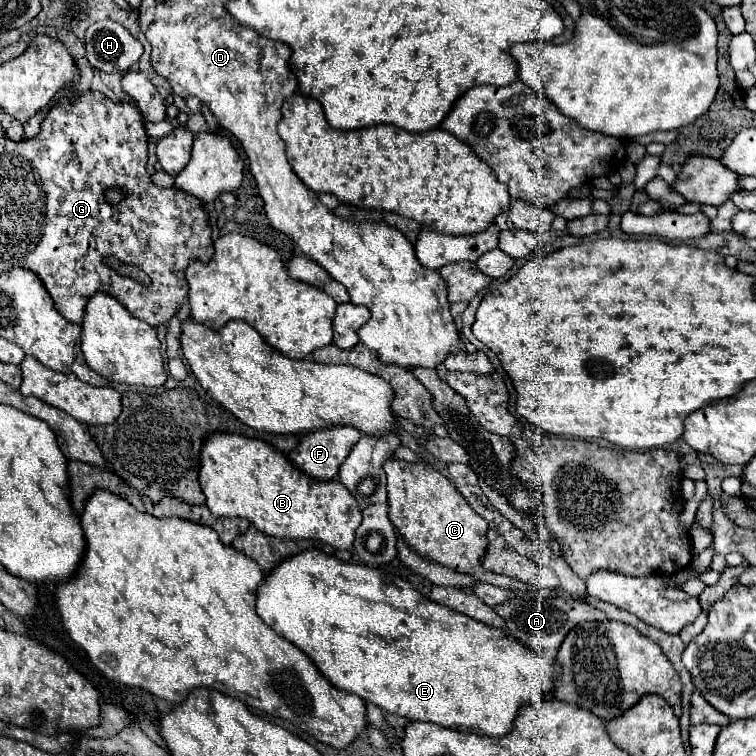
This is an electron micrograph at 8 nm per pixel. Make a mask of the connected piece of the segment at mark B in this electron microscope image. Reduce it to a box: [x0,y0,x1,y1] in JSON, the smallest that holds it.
[199,432,361,550]

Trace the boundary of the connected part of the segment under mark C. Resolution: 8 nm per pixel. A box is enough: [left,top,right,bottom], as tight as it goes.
[385,458,505,588]

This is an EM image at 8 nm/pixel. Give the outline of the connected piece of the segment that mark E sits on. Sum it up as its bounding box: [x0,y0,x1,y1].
[257,550,559,736]

